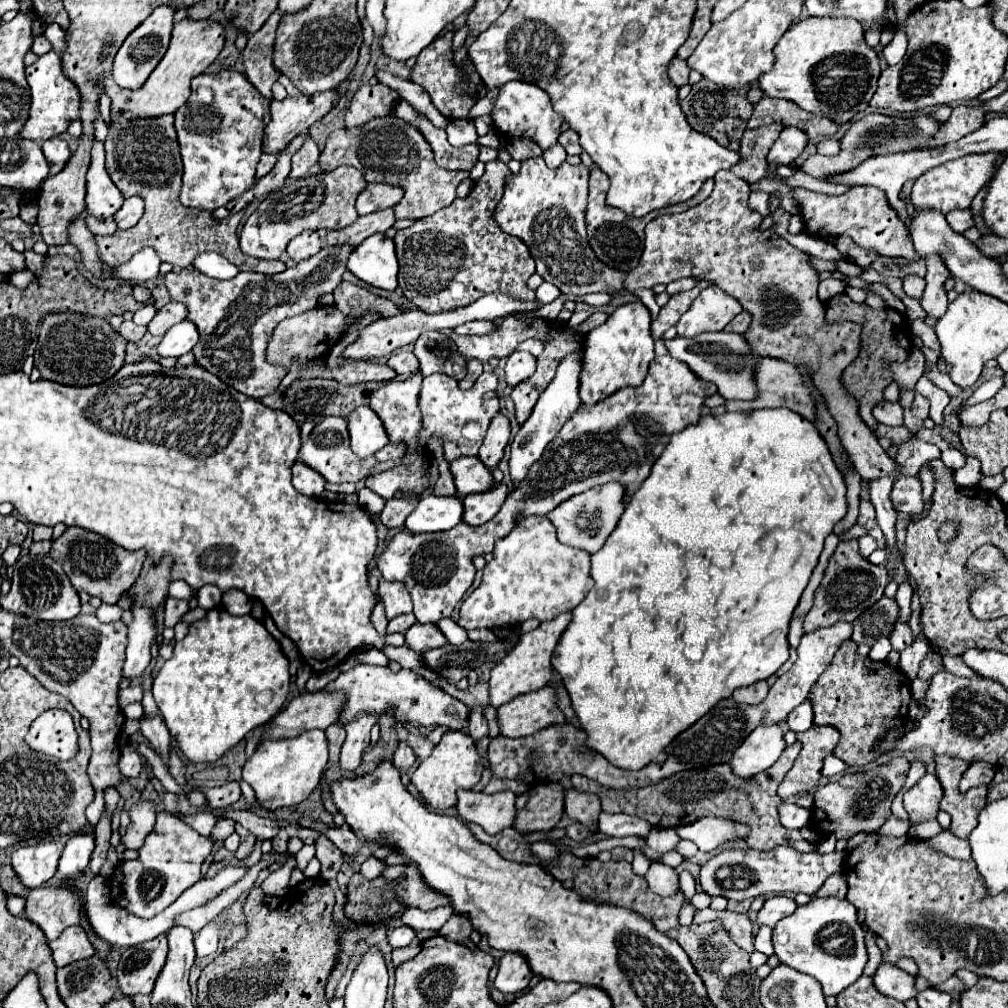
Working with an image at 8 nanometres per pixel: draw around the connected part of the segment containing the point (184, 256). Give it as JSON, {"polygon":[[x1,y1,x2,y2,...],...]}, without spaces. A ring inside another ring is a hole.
{"polygon":[[119,113,117,119,109,123,109,135,105,139,105,151,107,151,105,165,113,183,121,189,125,197,139,195,145,201,145,213,135,227,127,231,119,229,111,237,97,237,101,257,107,261,107,265,119,267,131,261,131,257,143,247,153,247,159,253,161,261,167,261,179,267,193,265,199,253,215,251,227,257,231,263,235,263,239,271,255,271,265,275,285,271,285,263,279,259,273,259,273,261,257,259,241,251,237,225,244,215,244,210,219,221,212,219,211,212,189,209,179,203,183,165,179,157,179,143,177,143,177,131,173,125,175,123,173,115,143,117,143,119,125,119,125,117,127,117,125,113],[207,225,213,225,219,229,205,229]]}

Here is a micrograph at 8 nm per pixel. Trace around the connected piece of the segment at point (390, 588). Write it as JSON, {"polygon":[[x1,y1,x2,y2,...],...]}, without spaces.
{"polygon":[[383,577,379,579,379,599,385,605,387,619,393,619,401,613,409,613,413,609,409,591,403,587,403,583,385,581]]}

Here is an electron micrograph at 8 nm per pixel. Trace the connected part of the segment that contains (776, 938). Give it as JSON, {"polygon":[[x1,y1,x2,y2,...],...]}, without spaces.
{"polygon":[[813,897,809,903,799,905,793,915,781,919,773,929,773,947,781,963,793,967,799,973,815,977,821,983,825,995,839,995,845,987,855,983,861,977,863,967,867,963,865,931,857,921,857,909,847,899,837,897]]}

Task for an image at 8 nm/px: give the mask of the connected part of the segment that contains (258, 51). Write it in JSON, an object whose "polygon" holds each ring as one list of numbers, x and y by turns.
{"polygon":[[275,11,257,33,249,35,249,43,241,53,247,79,269,101,273,101,271,85,279,79,279,73,275,71,273,65,273,43,275,43,275,31,279,27,279,21,281,21,281,13]]}

